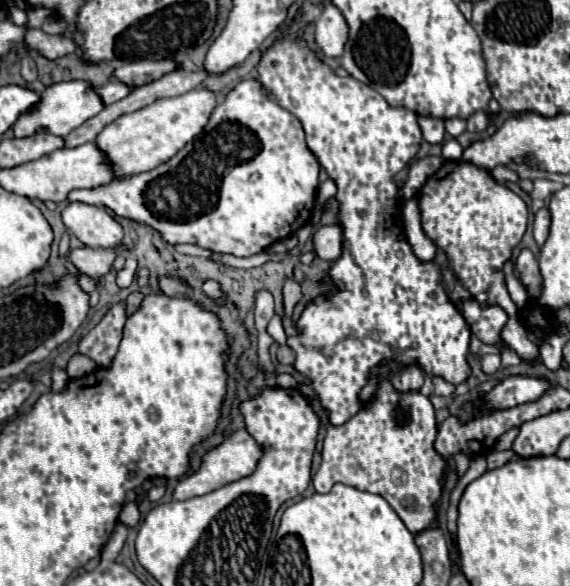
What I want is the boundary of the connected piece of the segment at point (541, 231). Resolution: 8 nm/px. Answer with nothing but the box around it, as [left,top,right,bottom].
[533,209,551,247]

